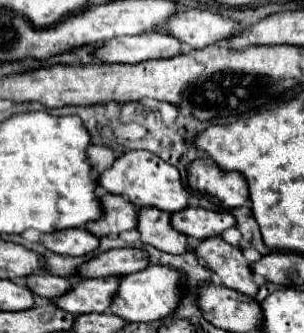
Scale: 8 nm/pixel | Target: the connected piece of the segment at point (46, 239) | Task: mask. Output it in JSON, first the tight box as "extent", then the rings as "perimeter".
{"extent":[39,228,99,256],"perimeter":[[[69,228],[69,230],[59,230],[51,234],[41,234],[39,242],[61,256],[85,256],[99,246],[99,238],[95,238],[91,232],[85,228]]]}

